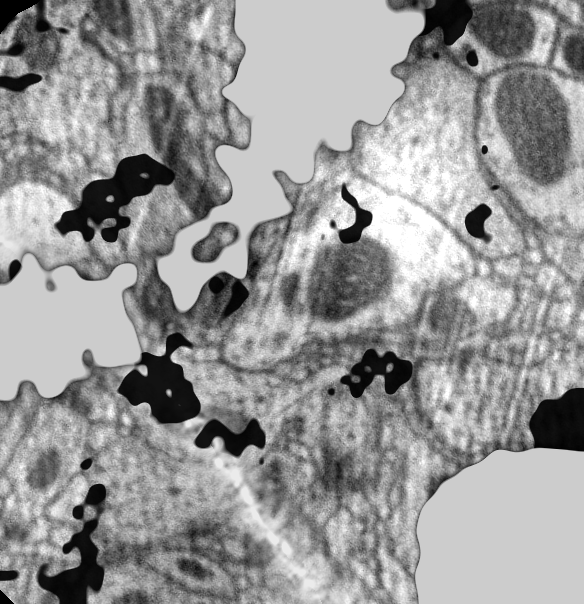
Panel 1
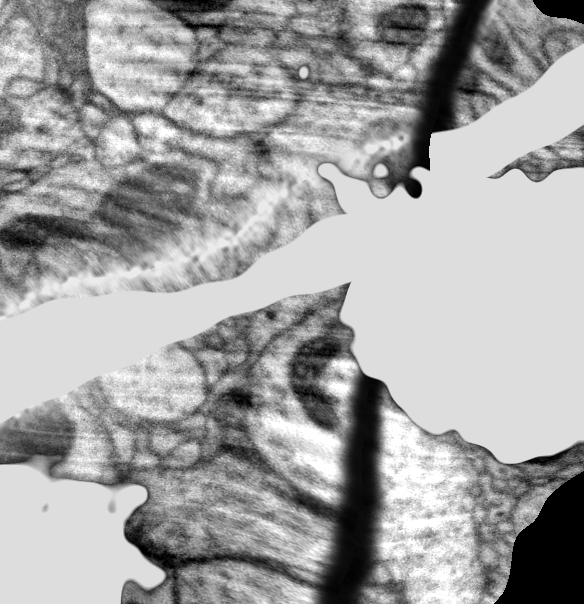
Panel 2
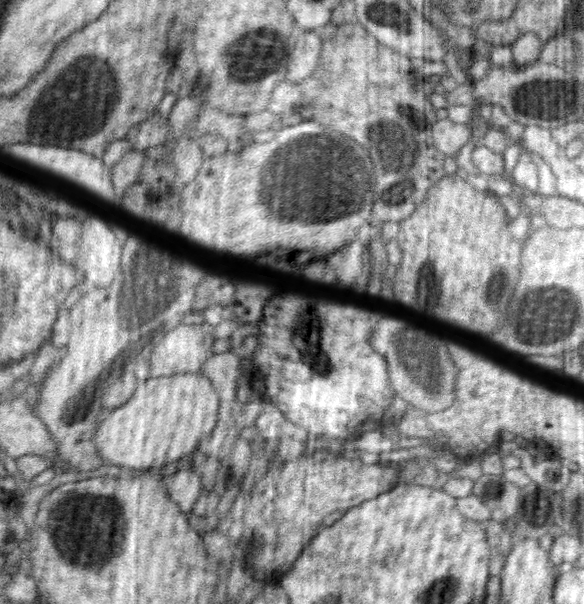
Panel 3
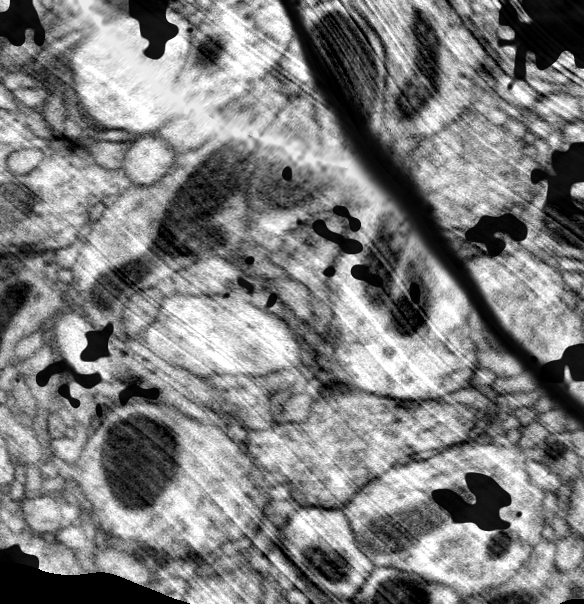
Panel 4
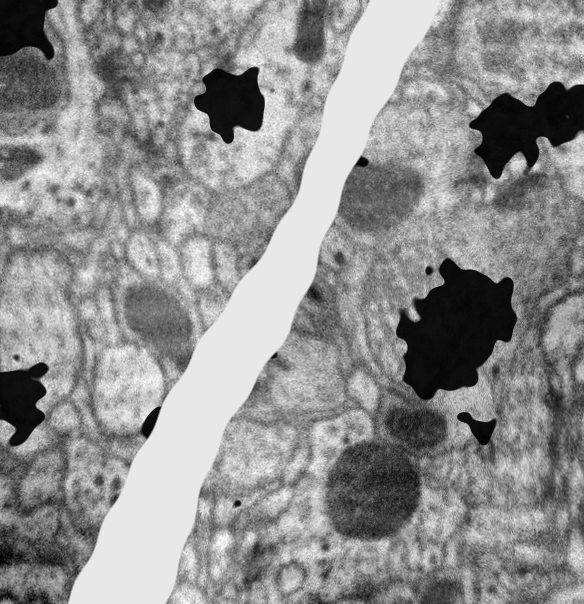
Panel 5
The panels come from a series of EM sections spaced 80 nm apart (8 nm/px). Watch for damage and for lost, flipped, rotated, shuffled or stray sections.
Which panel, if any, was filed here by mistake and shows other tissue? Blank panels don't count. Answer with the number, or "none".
5

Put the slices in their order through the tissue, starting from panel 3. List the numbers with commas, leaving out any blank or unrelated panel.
3, 2, 4, 1

